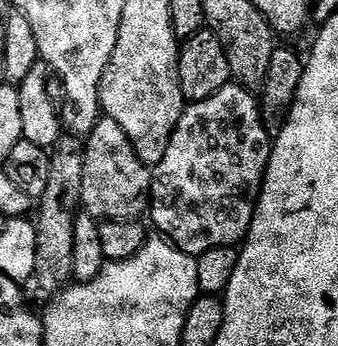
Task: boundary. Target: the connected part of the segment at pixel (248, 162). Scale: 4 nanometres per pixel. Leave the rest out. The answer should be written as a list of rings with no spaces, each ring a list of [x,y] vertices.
[[[228,85],[205,101],[190,104],[169,141],[169,149],[165,149],[165,157],[161,157],[161,165],[153,168],[149,216],[159,230],[156,232],[186,255],[196,257],[209,249],[242,244],[252,227],[272,146],[273,139],[263,124],[260,104],[246,87]]]

